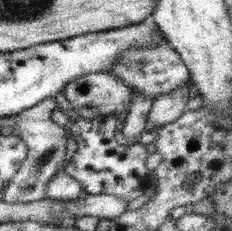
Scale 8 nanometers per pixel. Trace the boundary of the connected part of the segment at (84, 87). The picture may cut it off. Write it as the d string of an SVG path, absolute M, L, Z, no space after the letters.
M110 72L78 77L66 85L66 100L79 118L116 116L132 105L133 89Z

